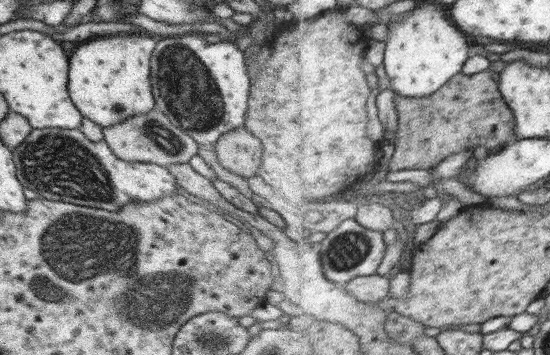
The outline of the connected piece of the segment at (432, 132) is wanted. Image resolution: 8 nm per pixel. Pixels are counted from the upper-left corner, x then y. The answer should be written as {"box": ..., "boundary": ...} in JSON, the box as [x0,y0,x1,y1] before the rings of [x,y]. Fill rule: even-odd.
{"box":[389,69,516,171],"boundary":[[[486,69],[476,74],[455,75],[439,92],[421,97],[409,98],[396,94],[399,112],[399,127],[396,131],[399,143],[395,148],[389,171],[402,169],[430,169],[438,166],[458,151],[474,150],[482,146],[489,154],[498,153],[508,144],[514,143],[516,120],[513,109],[507,104],[499,88],[499,82]]]}

